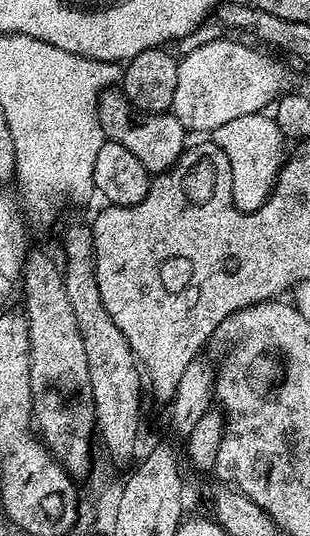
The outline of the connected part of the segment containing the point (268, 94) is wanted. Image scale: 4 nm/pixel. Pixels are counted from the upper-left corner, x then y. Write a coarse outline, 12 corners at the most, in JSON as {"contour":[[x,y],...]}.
{"contour":[[235,38],[178,62],[171,114],[215,133],[291,92],[292,75]]}

